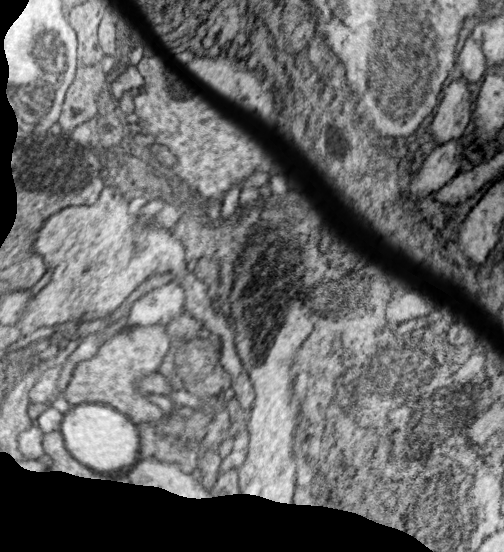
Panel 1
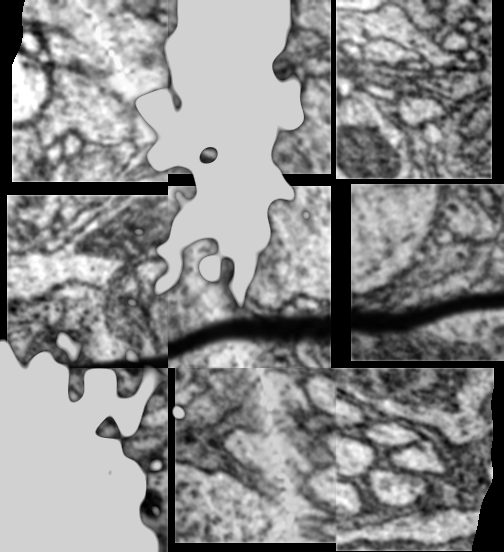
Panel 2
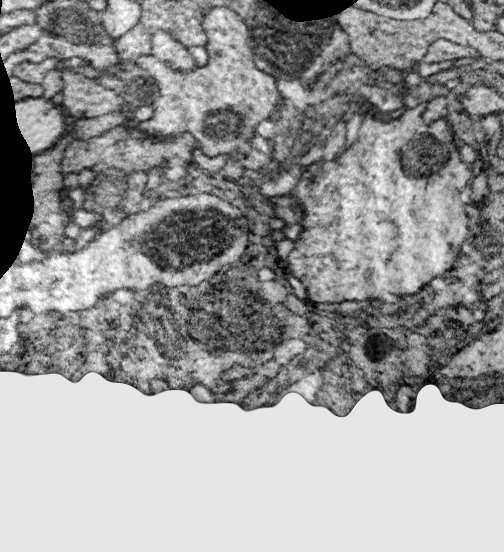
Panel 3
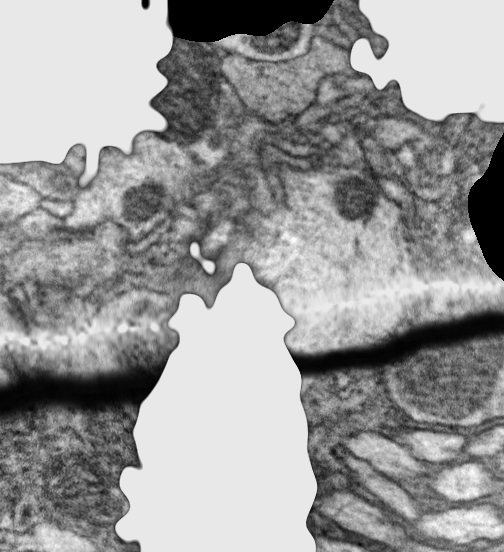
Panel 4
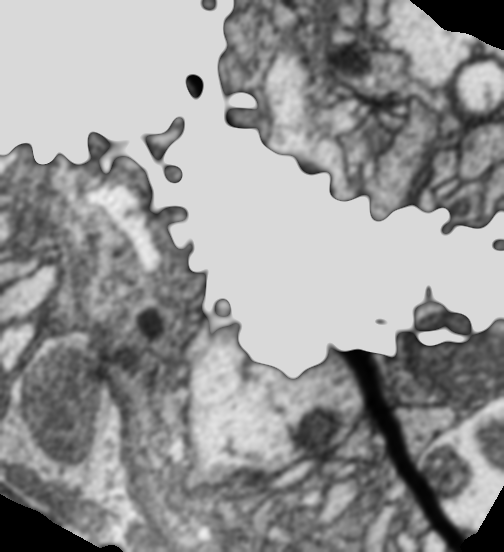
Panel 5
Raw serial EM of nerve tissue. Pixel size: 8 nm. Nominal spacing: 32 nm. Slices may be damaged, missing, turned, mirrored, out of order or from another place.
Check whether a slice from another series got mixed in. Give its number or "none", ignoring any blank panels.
none

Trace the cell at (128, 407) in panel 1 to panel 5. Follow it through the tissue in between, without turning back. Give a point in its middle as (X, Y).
(384, 205)

